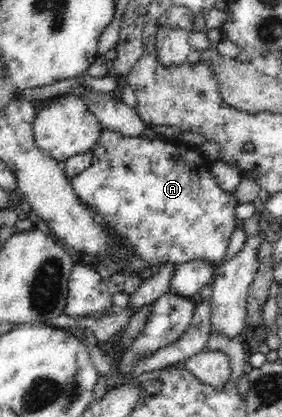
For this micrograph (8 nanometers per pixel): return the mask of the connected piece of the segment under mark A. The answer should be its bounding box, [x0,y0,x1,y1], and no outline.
[70,129,239,267]

